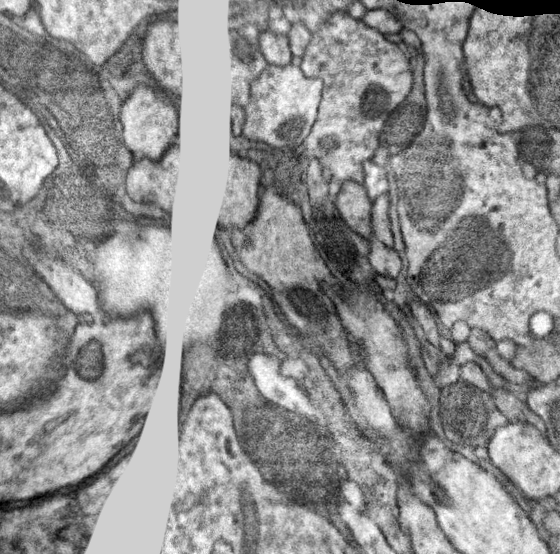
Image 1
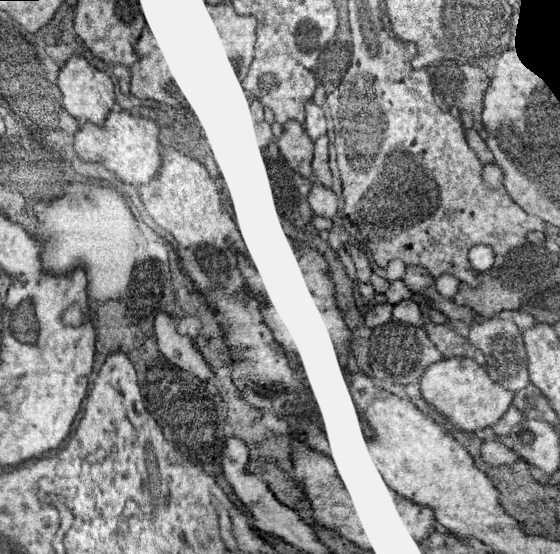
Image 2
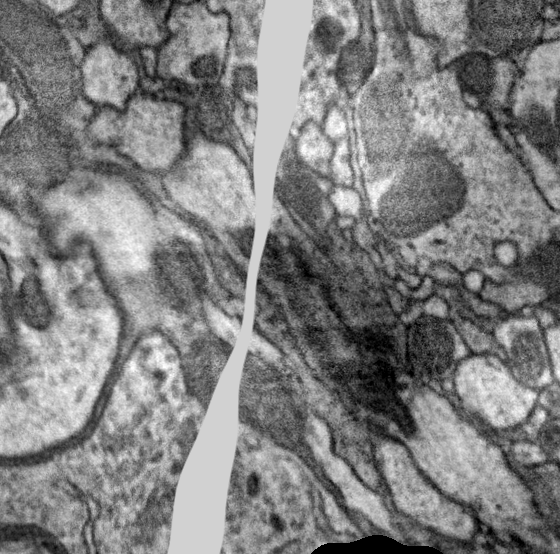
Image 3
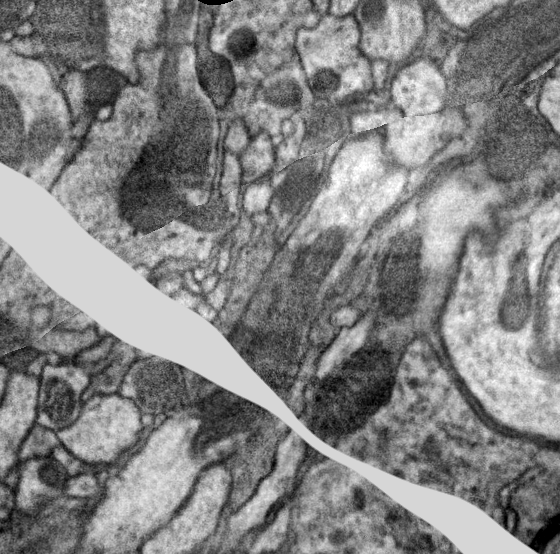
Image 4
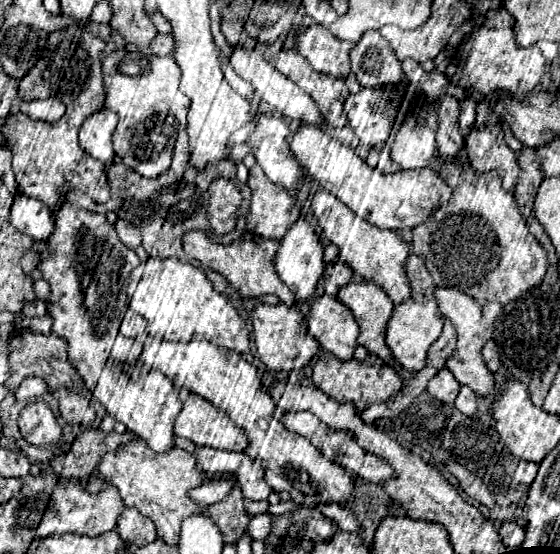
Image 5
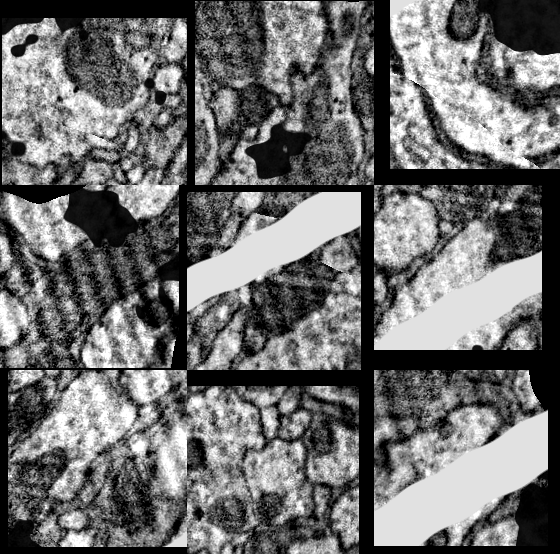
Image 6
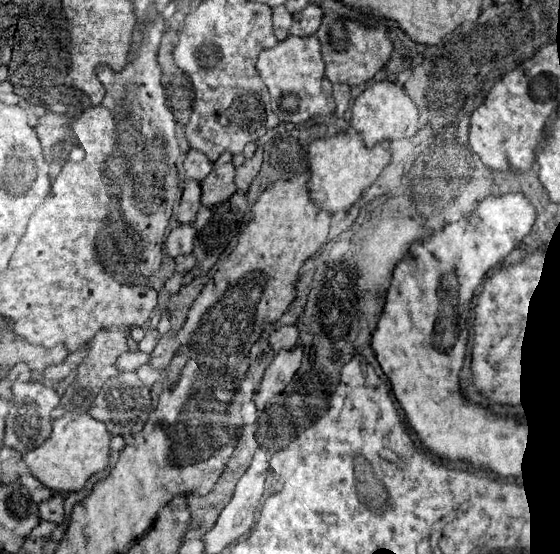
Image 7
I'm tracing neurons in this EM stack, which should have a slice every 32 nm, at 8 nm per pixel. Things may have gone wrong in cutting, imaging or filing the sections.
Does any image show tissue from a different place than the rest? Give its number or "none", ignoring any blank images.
5

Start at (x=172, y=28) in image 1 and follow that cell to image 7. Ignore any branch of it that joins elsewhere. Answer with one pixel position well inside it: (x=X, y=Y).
(x=354, y=54)

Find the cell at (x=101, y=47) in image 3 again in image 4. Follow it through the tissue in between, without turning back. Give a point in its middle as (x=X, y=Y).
(x=420, y=91)

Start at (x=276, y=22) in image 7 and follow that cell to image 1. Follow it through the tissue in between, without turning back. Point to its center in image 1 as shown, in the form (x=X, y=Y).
(x=298, y=36)

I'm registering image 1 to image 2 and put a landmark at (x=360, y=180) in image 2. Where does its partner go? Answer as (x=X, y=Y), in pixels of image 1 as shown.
(x=425, y=243)

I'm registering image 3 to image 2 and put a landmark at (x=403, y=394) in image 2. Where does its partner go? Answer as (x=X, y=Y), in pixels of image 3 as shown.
(x=440, y=390)

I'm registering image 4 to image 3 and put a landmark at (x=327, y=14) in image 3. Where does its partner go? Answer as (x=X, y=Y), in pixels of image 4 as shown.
(x=242, y=26)

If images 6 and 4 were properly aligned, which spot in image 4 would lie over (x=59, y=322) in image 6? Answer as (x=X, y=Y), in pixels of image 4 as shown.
(x=479, y=91)

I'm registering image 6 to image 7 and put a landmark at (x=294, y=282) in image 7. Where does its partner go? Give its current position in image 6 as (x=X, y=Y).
(x=91, y=469)

